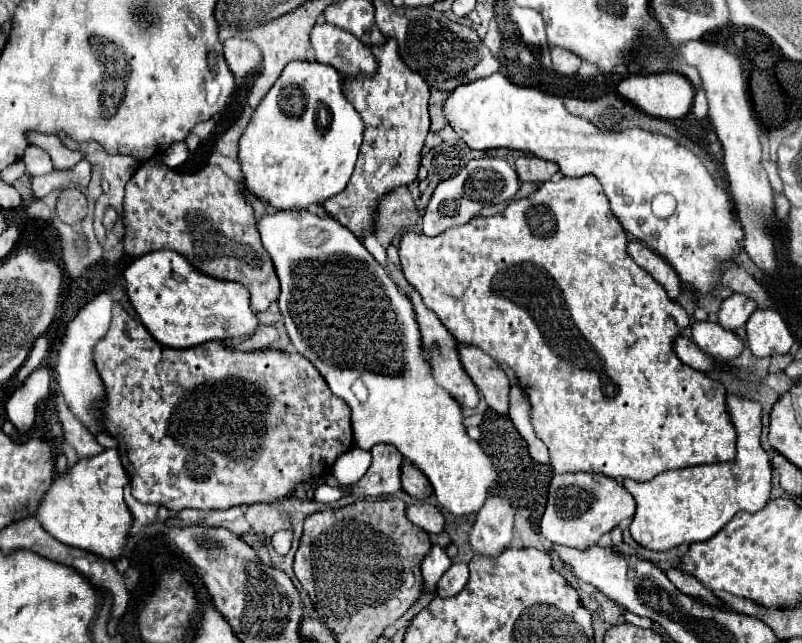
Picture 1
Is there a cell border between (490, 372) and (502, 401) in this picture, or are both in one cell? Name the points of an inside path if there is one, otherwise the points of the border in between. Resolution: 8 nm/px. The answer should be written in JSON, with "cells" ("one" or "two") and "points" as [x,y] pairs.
{"cells":"one","points":[[498,387]]}

